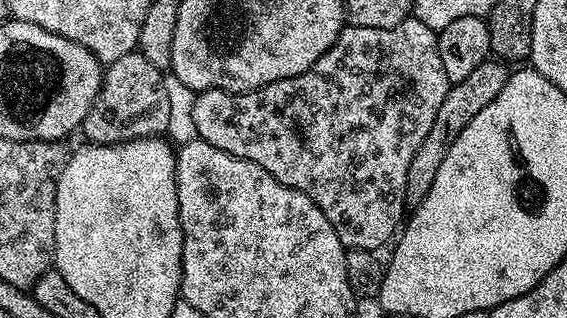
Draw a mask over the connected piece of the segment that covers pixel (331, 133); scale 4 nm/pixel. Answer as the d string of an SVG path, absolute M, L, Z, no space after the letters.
M408 16L394 27L348 25L338 39L302 75L275 81L249 93L228 93L224 89L197 92L194 99L194 127L199 140L230 155L258 163L278 183L297 189L312 200L330 219L338 239L348 249L380 251L397 236L406 217L406 175L414 151L434 127L434 118L450 82L438 55L437 30Z

